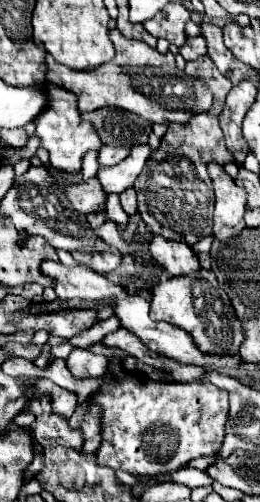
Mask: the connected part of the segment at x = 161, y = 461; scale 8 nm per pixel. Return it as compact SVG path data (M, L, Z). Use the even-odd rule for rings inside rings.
M120 358L110 360L110 370L116 374L116 382L104 384L102 390L92 396L92 402L102 406L102 438L104 438L104 442L98 450L98 464L100 466L108 466L108 468L114 468L114 470L126 470L130 474L140 474L140 476L162 476L166 472L176 472L176 470L184 468L190 460L194 460L198 456L208 456L208 454L212 454L220 448L220 444L224 440L224 424L226 424L226 418L228 418L228 392L226 390L220 390L214 384L202 382L202 380L196 380L196 382L156 382L156 380L146 378L144 374L130 376L122 370Z

